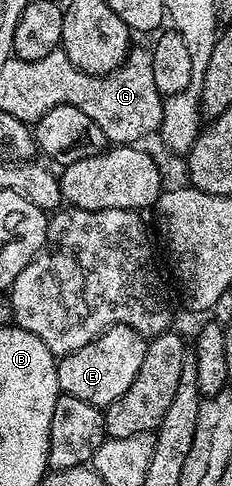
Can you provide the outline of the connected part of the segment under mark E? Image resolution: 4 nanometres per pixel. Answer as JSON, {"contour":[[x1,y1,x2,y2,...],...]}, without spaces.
{"contour":[[114,325,106,329,100,337,93,339,93,343,85,343,77,351,73,351,68,357,58,358,55,370,57,371,57,383,59,384,60,393,73,395,73,399,85,399,85,403,93,403,100,407,111,405,129,387,133,387,133,379,137,379,137,371,141,371,141,363,145,359,148,338,143,337,133,327,128,325]]}

